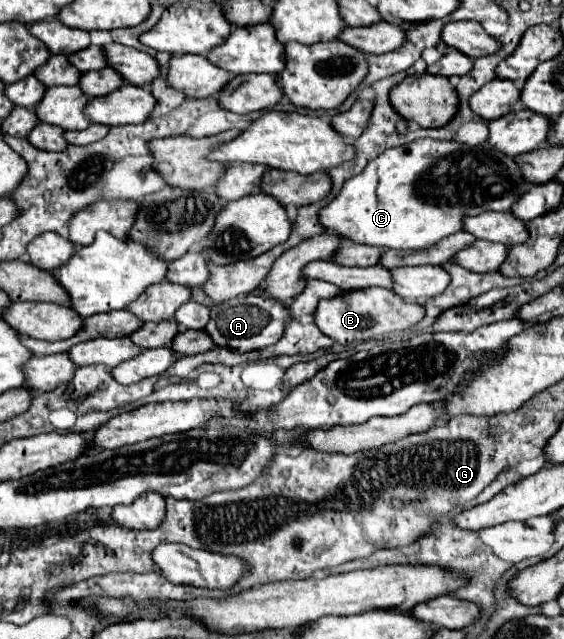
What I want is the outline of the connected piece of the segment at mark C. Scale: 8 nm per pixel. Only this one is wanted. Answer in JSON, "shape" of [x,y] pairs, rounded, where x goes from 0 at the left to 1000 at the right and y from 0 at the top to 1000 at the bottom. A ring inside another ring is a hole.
{"shape":[[[739,218],[725,227],[686,233],[661,249],[637,274],[622,277],[605,302],[569,327],[566,343],[576,358],[598,368],[647,383],[668,383],[686,390],[754,390],[821,358],[828,336],[849,336],[856,330],[906,330],[910,318],[934,302],[941,286],[927,277],[920,255],[888,236],[878,236],[863,224],[832,230],[814,221]]]}

